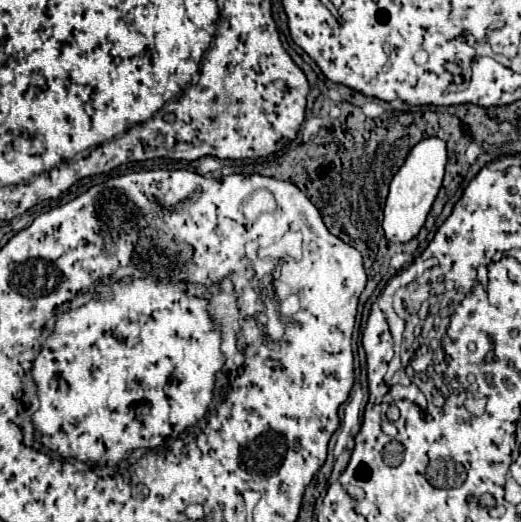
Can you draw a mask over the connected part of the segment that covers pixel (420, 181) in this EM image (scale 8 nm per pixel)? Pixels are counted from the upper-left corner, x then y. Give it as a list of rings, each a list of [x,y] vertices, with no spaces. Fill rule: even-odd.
[[[428,137],[416,143],[412,151],[408,153],[408,159],[400,167],[400,171],[392,177],[390,193],[384,205],[384,237],[392,243],[408,243],[412,237],[418,235],[422,229],[430,207],[442,187],[444,177],[444,165],[446,165],[446,143],[438,137]]]

